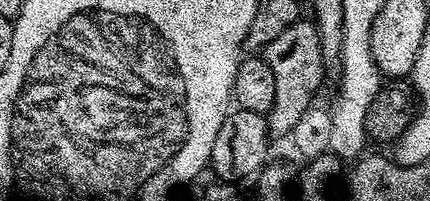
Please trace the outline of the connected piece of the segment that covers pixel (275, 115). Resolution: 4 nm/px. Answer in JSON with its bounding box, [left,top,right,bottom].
[262,18,326,137]

